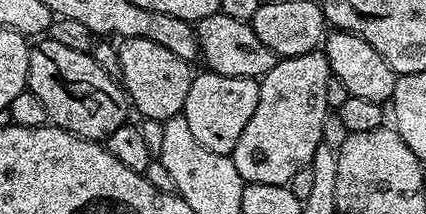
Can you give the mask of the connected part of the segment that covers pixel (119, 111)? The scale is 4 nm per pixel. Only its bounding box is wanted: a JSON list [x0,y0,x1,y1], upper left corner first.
[27,38,129,142]

